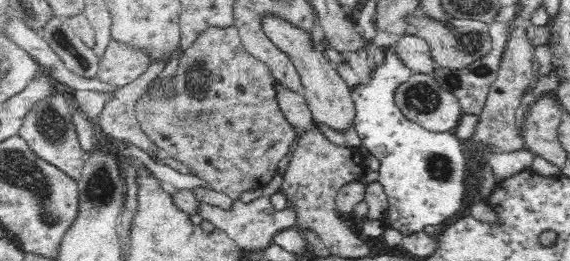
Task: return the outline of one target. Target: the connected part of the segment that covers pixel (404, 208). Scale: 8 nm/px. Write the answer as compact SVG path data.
M391 46L383 47L383 62L369 73L369 82L350 89L356 108L354 129L362 146L380 163L378 182L384 188L389 200L389 208L383 219L387 229L397 230L404 238L415 232L424 231L425 226L437 226L451 220L463 208L465 202L465 171L467 160L463 155L461 141L454 132L431 132L417 122L407 119L395 104L395 88L403 84L414 72L408 69Z

